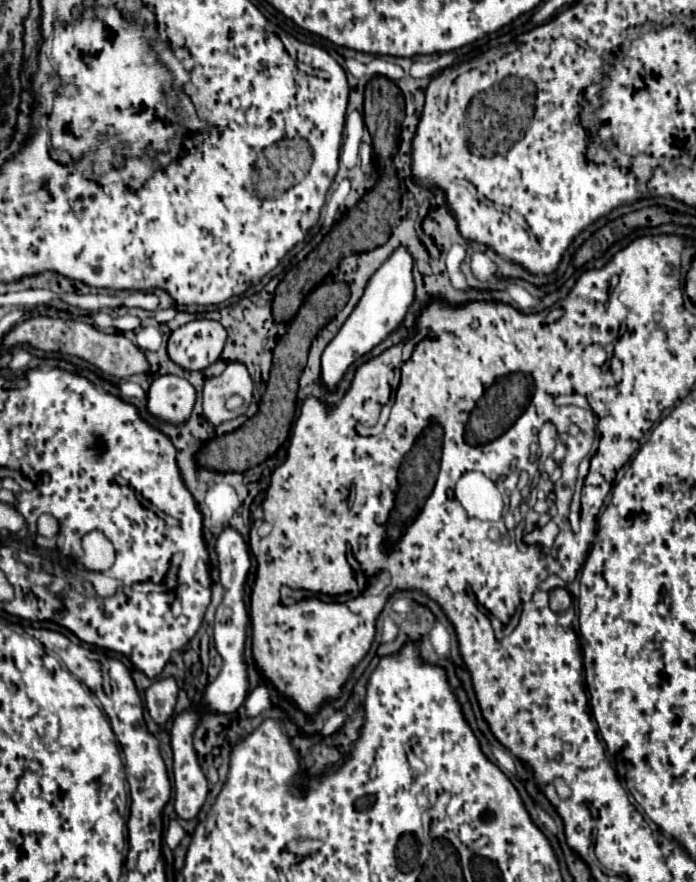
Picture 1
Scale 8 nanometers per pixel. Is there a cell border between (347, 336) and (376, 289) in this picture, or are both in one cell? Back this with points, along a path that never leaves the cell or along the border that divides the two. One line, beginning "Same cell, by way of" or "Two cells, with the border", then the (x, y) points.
Same cell, by way of (372, 318)

